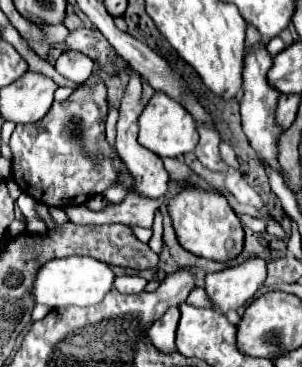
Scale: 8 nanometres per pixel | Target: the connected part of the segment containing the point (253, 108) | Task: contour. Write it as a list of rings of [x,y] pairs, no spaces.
[[[256,44],[256,46],[252,46],[246,52],[244,70],[242,70],[242,78],[244,78],[242,90],[244,90],[244,96],[240,100],[240,114],[242,114],[242,128],[244,128],[252,148],[256,150],[256,154],[262,160],[266,160],[274,170],[278,170],[280,166],[278,166],[278,160],[276,160],[276,144],[278,144],[278,138],[282,134],[282,128],[276,126],[274,112],[276,112],[276,104],[278,104],[280,92],[268,86],[266,74],[270,70],[270,66],[272,66],[272,56],[268,54],[266,44]]]

